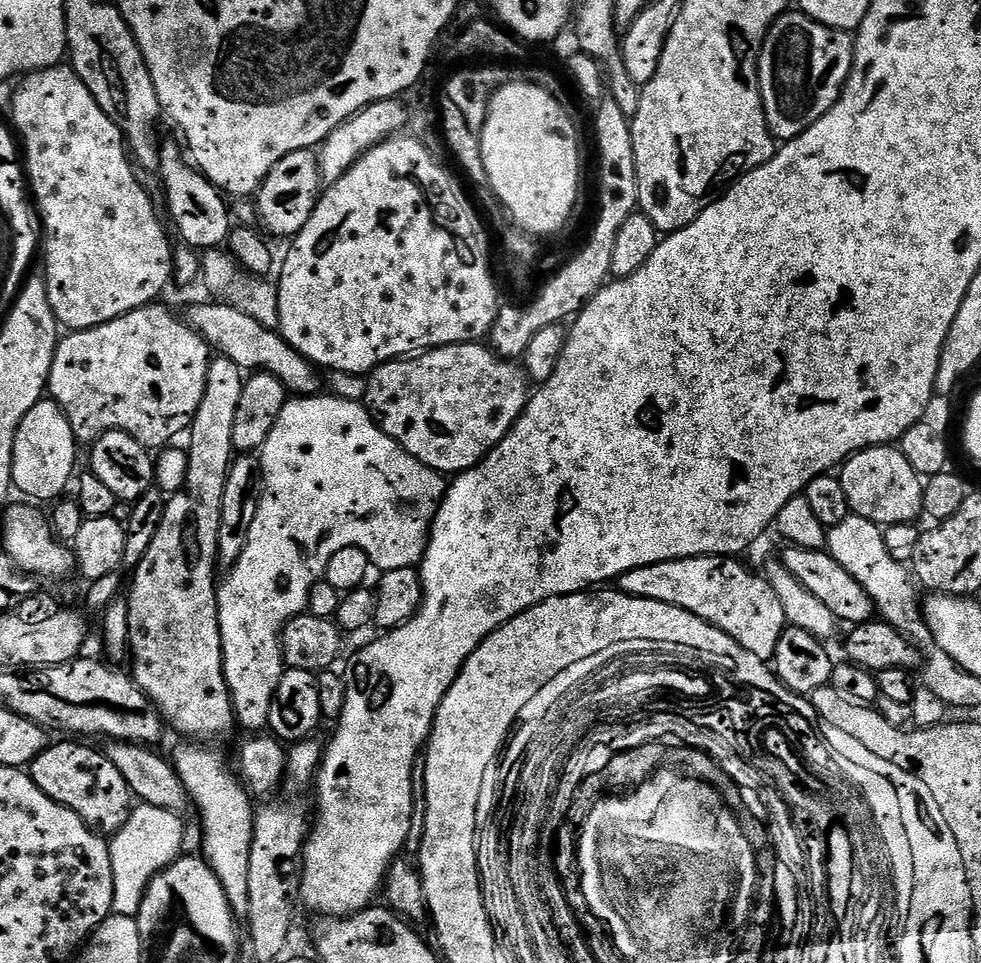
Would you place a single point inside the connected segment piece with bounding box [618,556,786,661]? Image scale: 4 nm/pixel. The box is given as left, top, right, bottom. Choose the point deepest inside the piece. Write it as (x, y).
(717, 588)

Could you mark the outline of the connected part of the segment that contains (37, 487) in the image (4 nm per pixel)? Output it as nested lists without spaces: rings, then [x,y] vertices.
[[[51,398],[38,401],[34,410],[30,410],[26,418],[22,418],[22,426],[18,426],[18,434],[14,438],[12,483],[15,491],[24,495],[21,497],[31,498],[33,501],[55,501],[63,497],[67,488],[69,491],[77,471],[76,448],[78,449],[78,441],[74,430],[70,430],[68,415]]]

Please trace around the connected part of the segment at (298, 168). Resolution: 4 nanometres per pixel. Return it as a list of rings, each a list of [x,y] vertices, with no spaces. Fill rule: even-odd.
[[[313,149],[298,150],[294,154],[286,154],[274,170],[260,185],[260,191],[255,197],[255,205],[259,211],[259,223],[269,228],[276,236],[291,238],[296,236],[316,209],[316,201],[322,195],[320,182],[320,162]]]

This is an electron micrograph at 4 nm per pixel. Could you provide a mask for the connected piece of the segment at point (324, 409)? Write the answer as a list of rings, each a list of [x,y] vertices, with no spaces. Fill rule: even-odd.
[[[333,394],[324,395],[289,398],[282,406],[282,414],[278,414],[278,422],[274,426],[274,430],[270,430],[270,438],[266,438],[264,447],[258,456],[260,466],[264,470],[264,486],[260,494],[260,505],[254,514],[254,526],[250,526],[250,538],[246,542],[246,550],[242,554],[242,558],[238,558],[236,565],[225,575],[228,577],[225,580],[223,577],[216,594],[220,633],[222,634],[224,677],[228,681],[228,689],[234,701],[236,719],[241,725],[244,723],[252,731],[249,733],[252,734],[259,733],[267,725],[272,699],[278,690],[278,682],[286,671],[280,633],[284,631],[284,626],[289,620],[293,620],[307,609],[312,587],[322,580],[330,558],[334,558],[334,554],[338,554],[338,550],[360,548],[368,555],[369,565],[375,571],[377,568],[377,573],[416,568],[424,558],[436,511],[440,509],[440,504],[444,501],[445,477],[441,473],[435,472],[430,466],[426,466],[418,458],[411,456],[398,442],[394,442],[394,438],[390,438],[390,434],[386,434],[376,425],[376,419],[370,415],[367,407],[361,401],[344,400]]]

